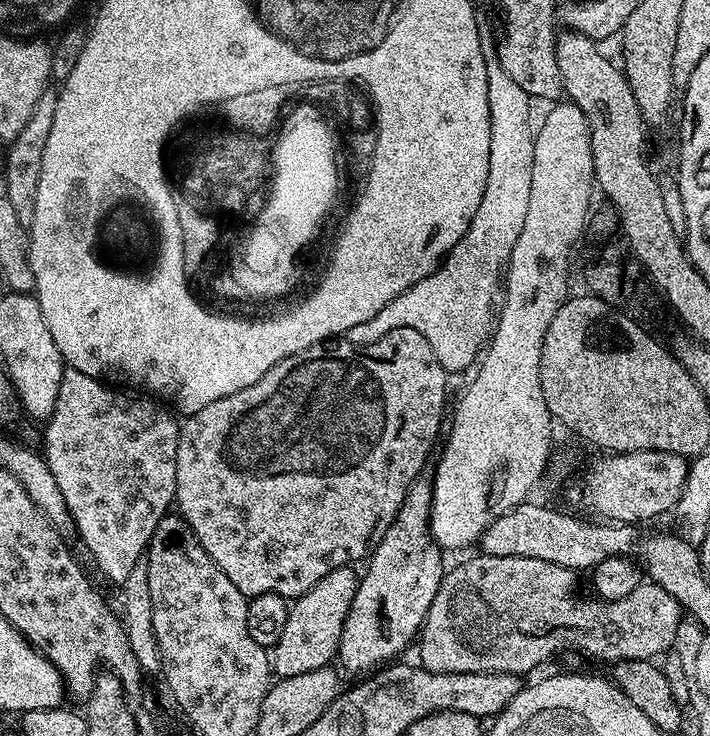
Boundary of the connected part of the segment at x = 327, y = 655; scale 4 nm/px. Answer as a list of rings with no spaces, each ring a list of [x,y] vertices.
[[[352,566],[330,570],[330,574],[310,586],[306,594],[291,601],[286,626],[282,626],[282,634],[270,652],[270,668],[277,677],[306,674],[310,670],[329,667],[337,659],[346,614],[350,614],[356,593],[356,570]]]

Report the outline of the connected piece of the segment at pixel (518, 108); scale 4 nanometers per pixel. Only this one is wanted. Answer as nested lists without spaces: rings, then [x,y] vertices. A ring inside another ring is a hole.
[[[492,42],[484,44],[490,98],[490,174],[478,211],[470,218],[466,234],[458,238],[448,255],[422,282],[414,282],[414,286],[398,294],[394,302],[382,306],[370,322],[358,322],[358,326],[350,326],[350,330],[342,333],[349,344],[378,342],[380,336],[399,328],[418,330],[418,334],[430,342],[430,350],[434,350],[438,362],[442,362],[449,374],[456,374],[477,363],[495,329],[498,301],[502,296],[502,273],[508,267],[518,234],[522,234],[526,210],[530,210],[530,178],[534,170],[534,104],[499,64],[496,47]]]

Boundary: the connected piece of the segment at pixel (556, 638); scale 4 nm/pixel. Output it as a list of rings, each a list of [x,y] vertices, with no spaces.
[[[475,554],[469,558],[465,564],[460,564],[456,569],[445,571],[444,581],[438,586],[438,594],[434,594],[434,602],[424,619],[424,626],[418,633],[418,645],[420,644],[420,660],[427,671],[430,672],[493,672],[494,674],[514,674],[523,677],[524,672],[532,672],[539,664],[547,662],[551,656],[556,656],[559,652],[564,652],[567,648],[573,648],[576,652],[581,652],[584,656],[593,656],[596,660],[612,660],[619,662],[622,660],[650,660],[655,661],[663,657],[677,643],[680,631],[680,616],[682,609],[678,601],[670,598],[662,586],[651,582],[642,582],[626,598],[617,600],[583,600],[576,596],[576,576],[577,573],[566,566],[558,566],[554,562],[542,562],[542,558],[522,558],[521,556],[485,556]]]

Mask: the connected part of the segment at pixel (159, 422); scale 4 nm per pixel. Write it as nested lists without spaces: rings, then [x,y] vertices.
[[[68,368],[62,378],[62,386],[58,386],[58,402],[54,402],[54,410],[43,425],[44,461],[62,489],[75,535],[80,535],[89,557],[100,552],[100,548],[116,546],[116,526],[122,526],[122,514],[130,514],[130,500],[138,500],[138,496],[176,499],[176,459],[180,437],[177,417],[163,403],[147,395],[119,392],[112,387],[116,386]]]

